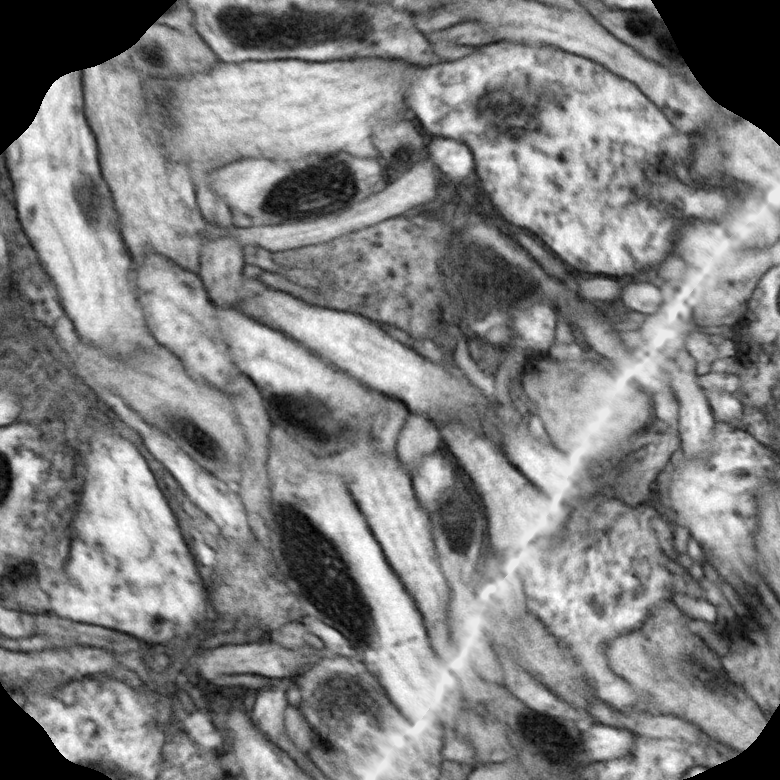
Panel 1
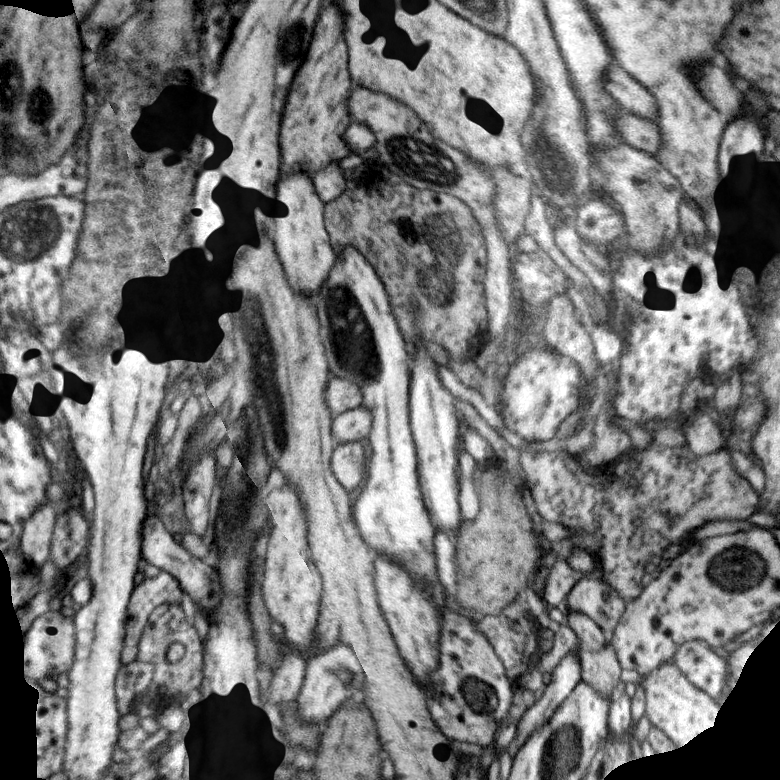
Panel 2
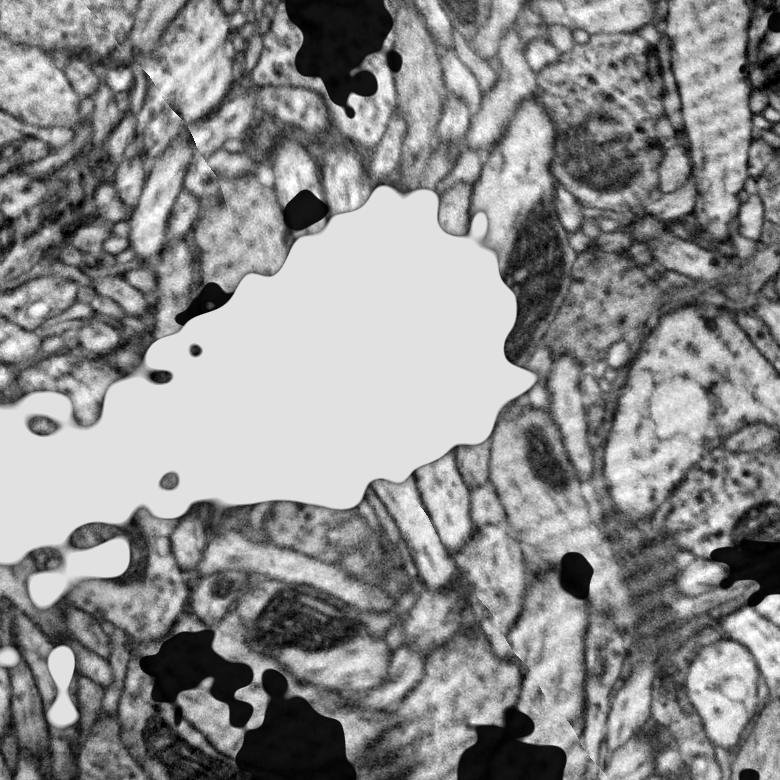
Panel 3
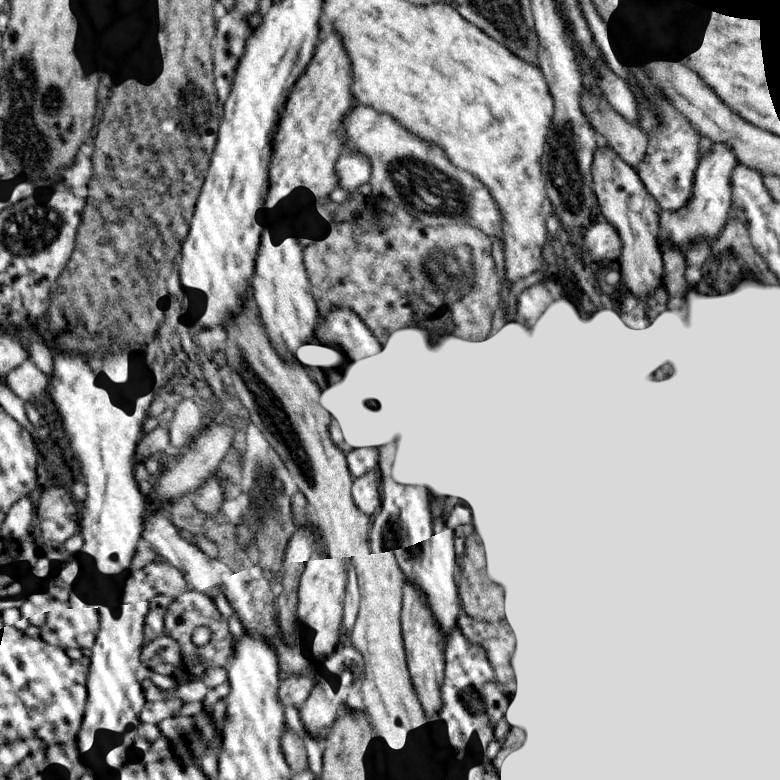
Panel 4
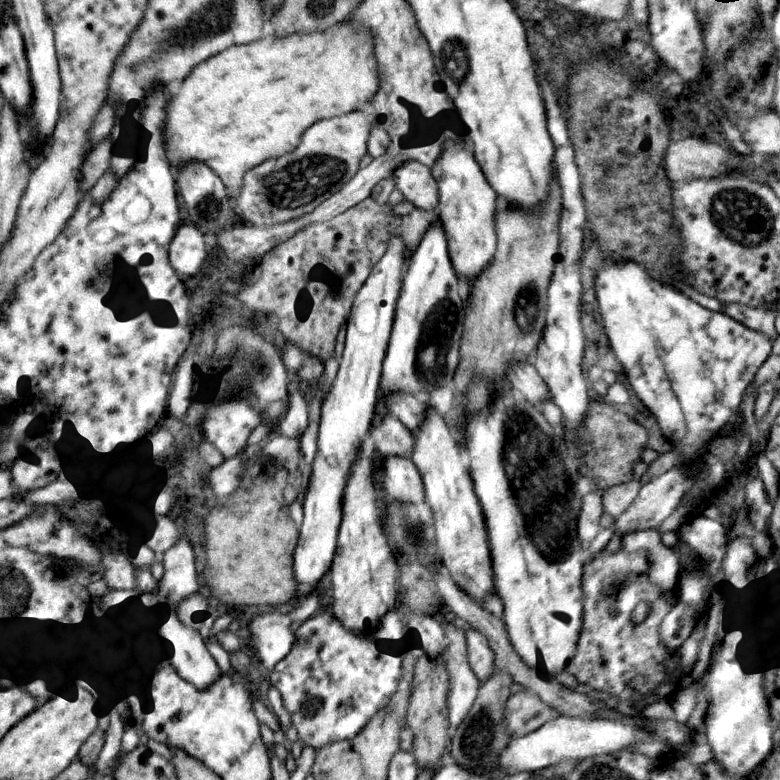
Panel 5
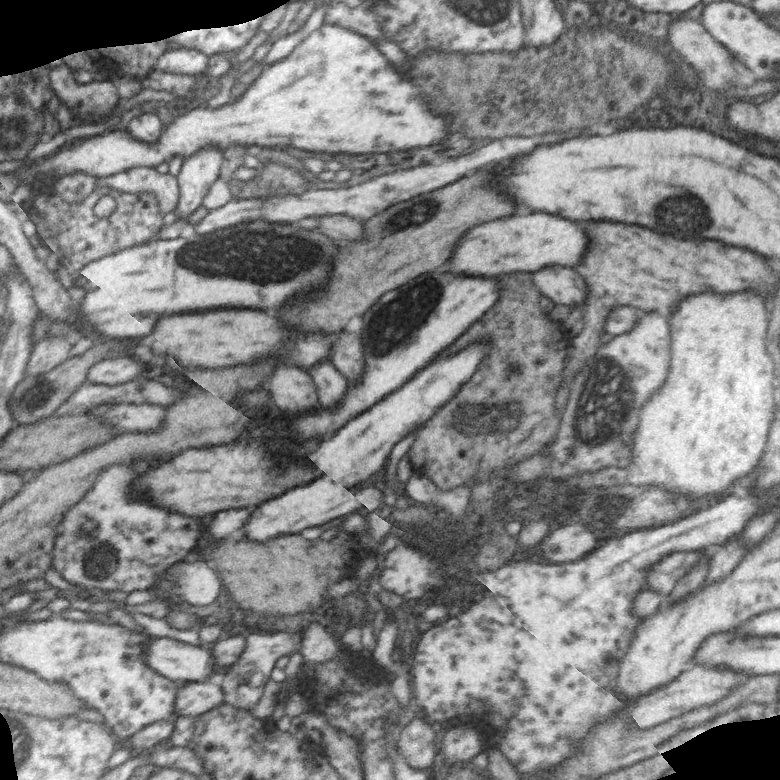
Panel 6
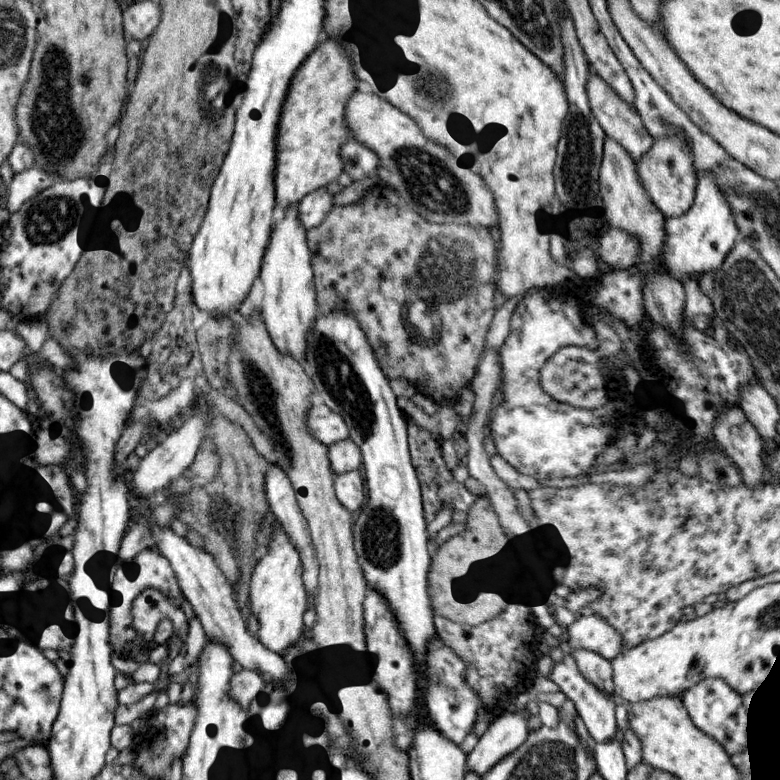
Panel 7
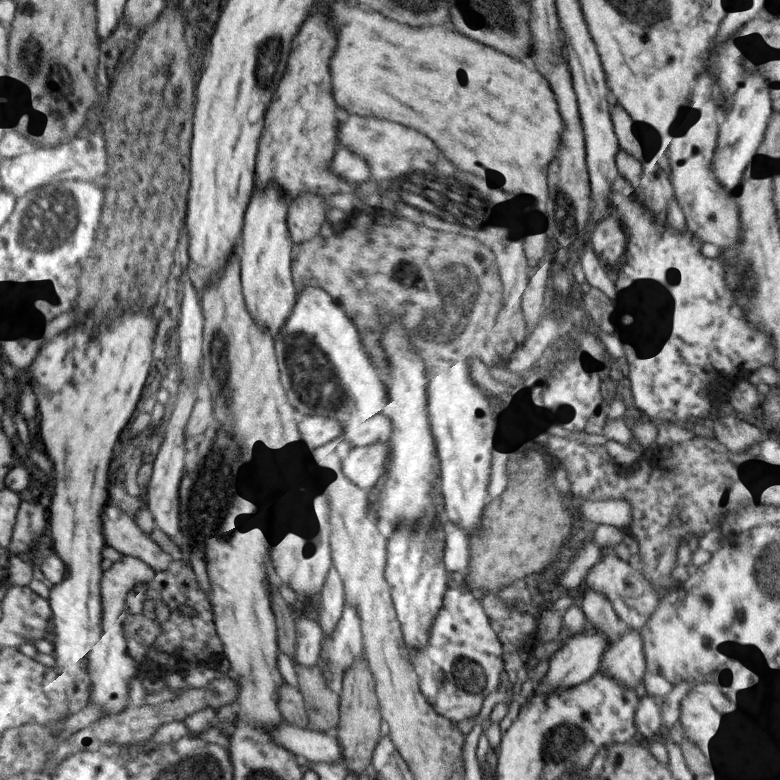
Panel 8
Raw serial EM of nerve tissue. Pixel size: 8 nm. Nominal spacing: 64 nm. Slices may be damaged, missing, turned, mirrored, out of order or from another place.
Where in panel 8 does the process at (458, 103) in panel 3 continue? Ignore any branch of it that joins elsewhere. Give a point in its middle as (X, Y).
(310, 637)

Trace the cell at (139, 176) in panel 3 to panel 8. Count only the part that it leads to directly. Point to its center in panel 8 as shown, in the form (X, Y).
(625, 662)

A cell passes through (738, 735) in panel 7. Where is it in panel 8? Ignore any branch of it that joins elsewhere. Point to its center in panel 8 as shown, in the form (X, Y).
(740, 683)

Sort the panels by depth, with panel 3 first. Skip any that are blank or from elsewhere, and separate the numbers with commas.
3, 1, 5, 6, 8, 2, 4, 7

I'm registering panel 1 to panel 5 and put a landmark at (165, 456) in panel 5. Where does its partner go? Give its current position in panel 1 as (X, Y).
(594, 304)

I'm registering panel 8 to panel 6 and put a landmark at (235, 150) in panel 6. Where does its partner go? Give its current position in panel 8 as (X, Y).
(101, 486)

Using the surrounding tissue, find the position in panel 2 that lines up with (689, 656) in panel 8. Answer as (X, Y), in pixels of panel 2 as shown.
(652, 644)

